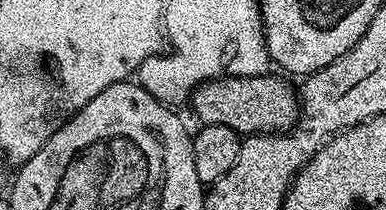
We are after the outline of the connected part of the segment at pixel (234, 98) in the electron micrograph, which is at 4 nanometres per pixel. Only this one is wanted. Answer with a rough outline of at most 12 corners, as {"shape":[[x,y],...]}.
{"shape":[[216,77],[192,94],[202,125],[284,133],[300,97],[270,77]]}

